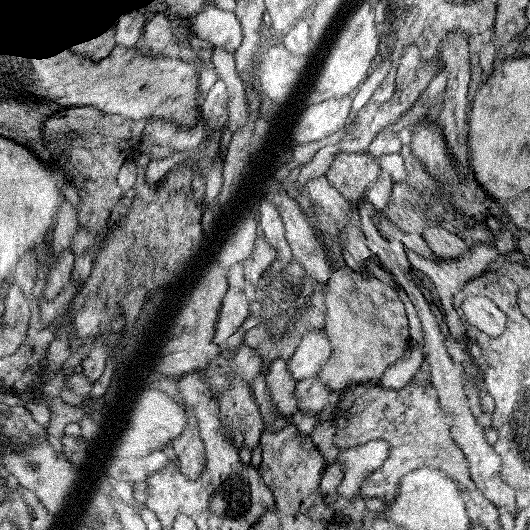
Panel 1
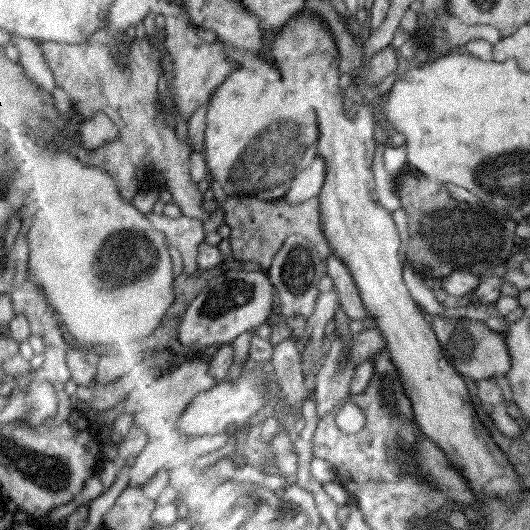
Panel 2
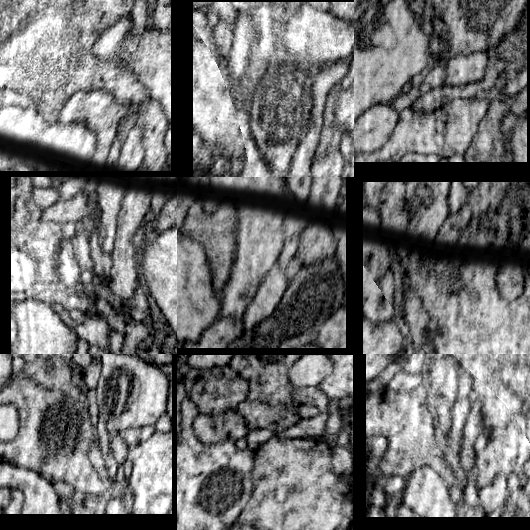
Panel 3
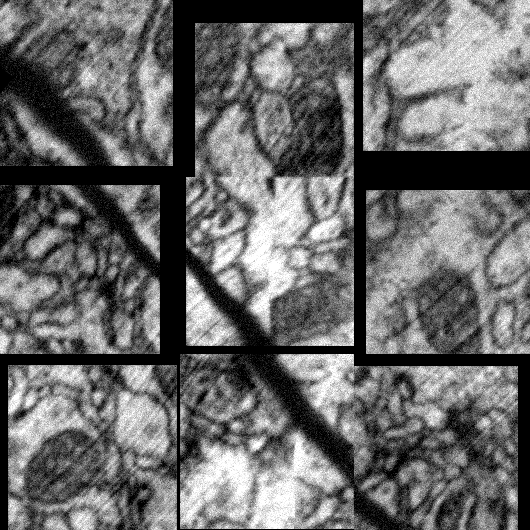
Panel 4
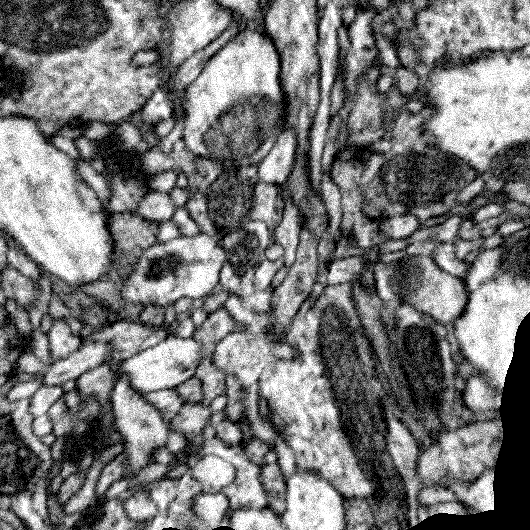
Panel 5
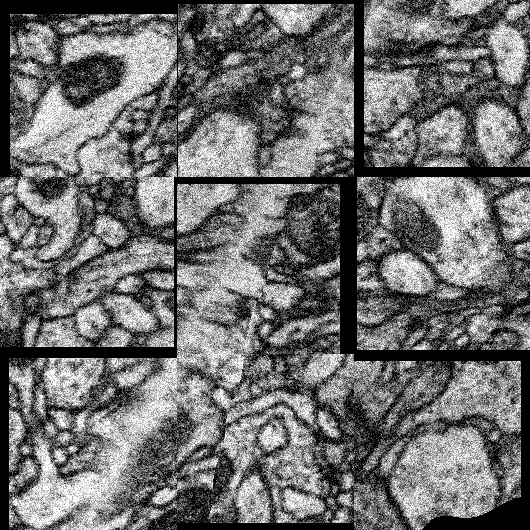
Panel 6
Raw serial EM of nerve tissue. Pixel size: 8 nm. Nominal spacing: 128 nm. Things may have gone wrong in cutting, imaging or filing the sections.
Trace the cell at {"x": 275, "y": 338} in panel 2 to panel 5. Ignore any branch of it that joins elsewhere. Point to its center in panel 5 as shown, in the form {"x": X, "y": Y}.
{"x": 213, "y": 303}

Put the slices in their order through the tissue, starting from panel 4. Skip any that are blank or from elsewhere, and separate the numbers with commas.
4, 3, 1, 6, 5, 2

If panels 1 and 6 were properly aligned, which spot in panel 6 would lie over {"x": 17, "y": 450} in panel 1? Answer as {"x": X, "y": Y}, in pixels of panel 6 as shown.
{"x": 98, "y": 73}

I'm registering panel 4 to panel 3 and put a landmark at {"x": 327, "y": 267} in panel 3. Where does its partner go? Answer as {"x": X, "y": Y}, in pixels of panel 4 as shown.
{"x": 323, "y": 286}

